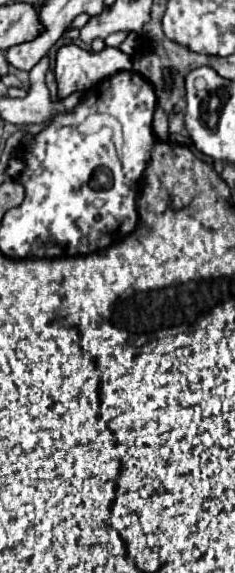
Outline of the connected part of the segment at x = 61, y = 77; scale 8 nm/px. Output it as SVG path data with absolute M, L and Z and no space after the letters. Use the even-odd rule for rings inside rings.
M73 44L63 46L57 52L57 66L55 66L55 80L57 80L57 88L59 88L59 100L69 98L75 92L87 92L89 88L93 88L95 84L99 84L101 80L121 72L121 70L131 70L131 56L123 54L119 48L103 48L101 52L85 52Z

